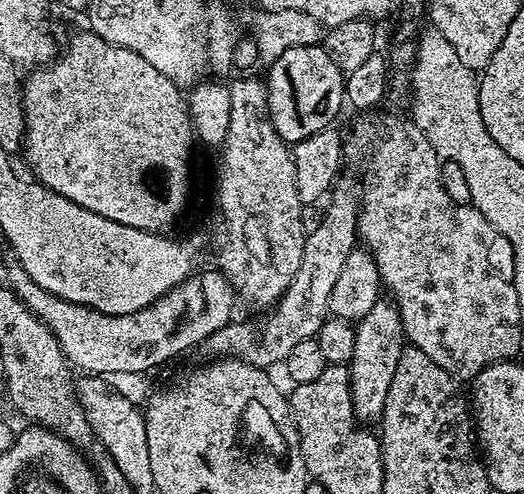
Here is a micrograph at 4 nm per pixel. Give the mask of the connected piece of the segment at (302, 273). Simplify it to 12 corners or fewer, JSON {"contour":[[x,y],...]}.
{"contour":[[341,176],[302,263],[261,321],[204,341],[212,359],[268,371],[329,316],[357,248],[361,186]]}

